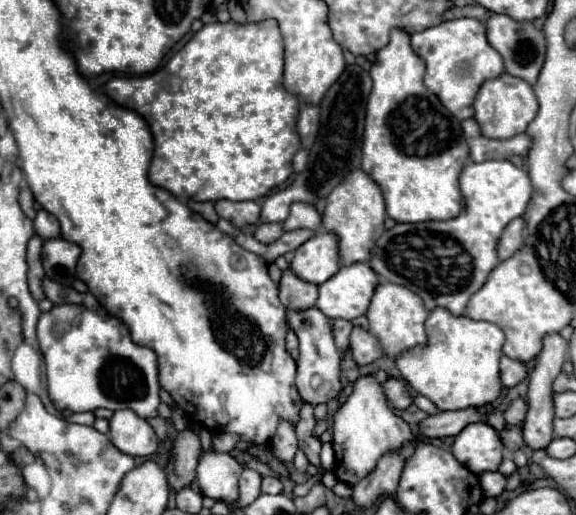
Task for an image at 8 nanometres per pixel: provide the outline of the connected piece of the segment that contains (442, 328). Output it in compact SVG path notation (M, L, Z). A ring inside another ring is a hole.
M433 309L427 317L427 345L425 347L415 347L409 349L397 359L397 369L401 375L407 379L407 383L427 399L431 399L437 409L441 411L455 411L455 409L465 409L465 407L481 407L487 405L495 399L499 399L503 385L501 385L501 371L499 371L499 359L503 355L501 347L505 343L505 333L489 323L489 321L473 321L465 315L451 315L447 309Z

